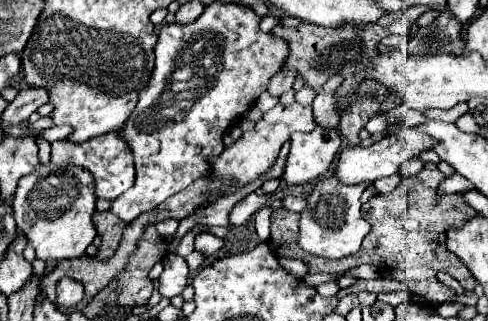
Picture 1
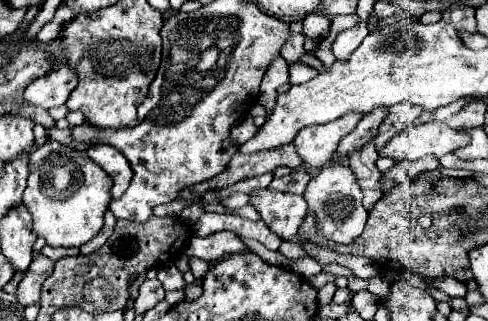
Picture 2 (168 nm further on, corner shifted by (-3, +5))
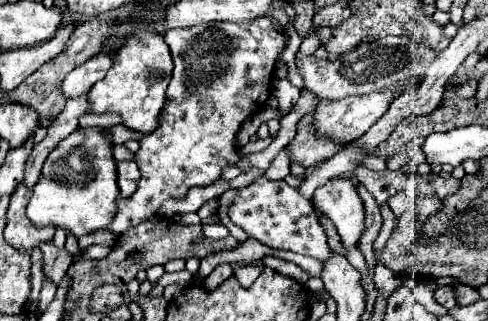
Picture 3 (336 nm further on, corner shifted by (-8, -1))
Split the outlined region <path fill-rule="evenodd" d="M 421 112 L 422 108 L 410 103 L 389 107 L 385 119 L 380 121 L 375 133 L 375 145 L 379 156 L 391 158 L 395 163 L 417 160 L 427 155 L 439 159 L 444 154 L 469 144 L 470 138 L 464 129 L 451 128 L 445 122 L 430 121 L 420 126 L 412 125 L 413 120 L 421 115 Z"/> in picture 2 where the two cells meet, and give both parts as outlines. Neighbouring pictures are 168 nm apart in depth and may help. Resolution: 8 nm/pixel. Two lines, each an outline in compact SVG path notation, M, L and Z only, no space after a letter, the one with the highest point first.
M401 103L389 107L385 119L380 121L378 131L375 133L375 145L379 151L380 148L391 140L397 132L403 130L406 126L412 125L419 115L421 115L422 108L418 105L410 103Z
M430 121L420 126L406 126L384 143L378 154L395 160L395 163L417 160L427 155L439 159L469 142L464 129L451 128L445 122Z

